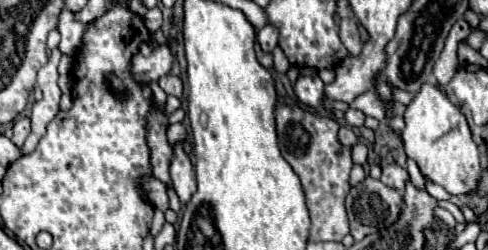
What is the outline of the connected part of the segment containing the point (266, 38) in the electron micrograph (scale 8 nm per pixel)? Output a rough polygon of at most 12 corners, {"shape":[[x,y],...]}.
{"shape":[[273,25],[257,31],[263,53],[273,53],[279,31]]}

